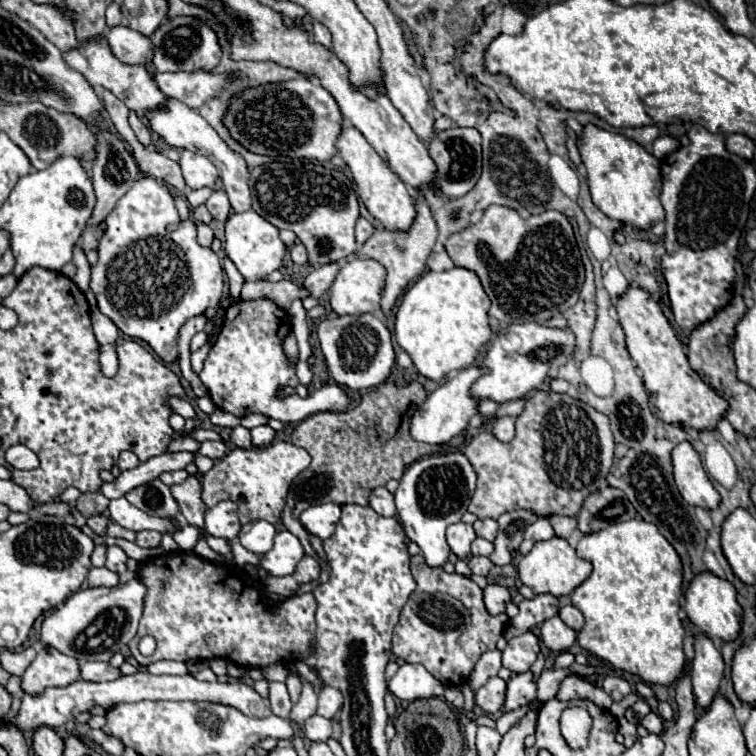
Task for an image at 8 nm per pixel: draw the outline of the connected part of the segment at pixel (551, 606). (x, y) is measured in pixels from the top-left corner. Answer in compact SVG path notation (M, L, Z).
M539 594L533 600L523 600L519 604L519 614L509 620L496 647L503 651L511 638L525 634L529 628L545 622L547 618L557 616L557 612L559 600L551 594Z

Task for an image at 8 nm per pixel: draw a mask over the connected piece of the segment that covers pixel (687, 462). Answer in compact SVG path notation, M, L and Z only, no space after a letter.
M681 442L673 450L673 474L681 496L691 506L701 506L713 510L721 504L719 492L713 488L709 476L705 474L699 454L689 442Z

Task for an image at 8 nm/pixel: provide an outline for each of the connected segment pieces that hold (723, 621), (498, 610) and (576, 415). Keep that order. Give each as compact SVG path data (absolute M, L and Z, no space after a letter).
M711 572L697 574L687 592L685 592L685 610L689 614L689 620L711 640L721 640L721 642L731 642L739 636L741 632L741 618L743 618L743 608L737 604L735 598L735 588Z
M491 584L483 592L485 592L485 606L487 606L489 614L503 614L505 606L511 602L509 590L505 586Z
M533 392L523 412L517 416L517 434L511 442L503 444L493 438L489 430L473 436L469 444L463 448L463 454L471 462L475 474L477 474L477 488L473 494L473 500L469 504L469 512L473 512L477 518L499 518L507 510L537 510L539 516L577 516L583 500L601 488L607 486L605 476L609 474L611 462L613 462L613 432L609 428L609 418L589 404L575 400L567 394L555 394L555 392Z

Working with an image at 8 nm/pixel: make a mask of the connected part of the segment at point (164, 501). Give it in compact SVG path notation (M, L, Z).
M153 480L149 484L143 484L135 490L131 490L125 498L133 506L137 506L139 510L143 510L151 516L159 516L159 518L179 516L177 502L173 500L169 486L165 486L161 480Z

